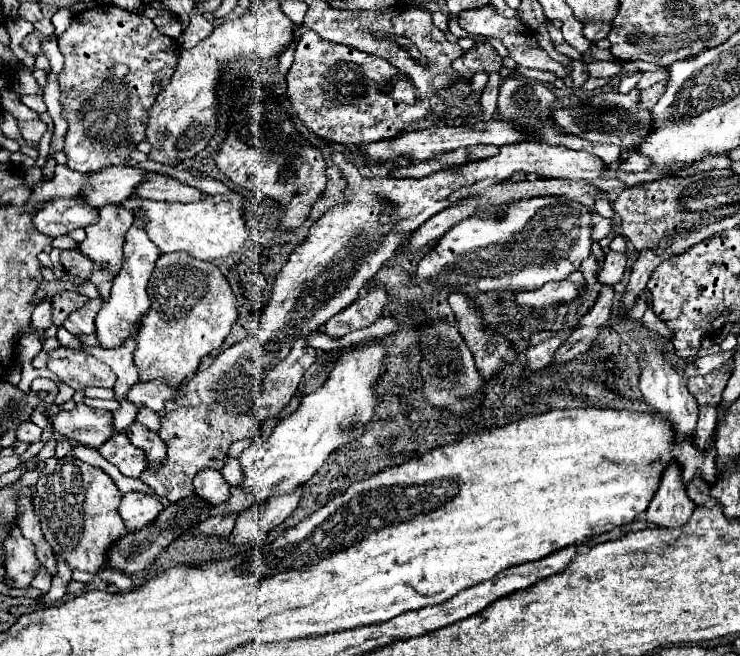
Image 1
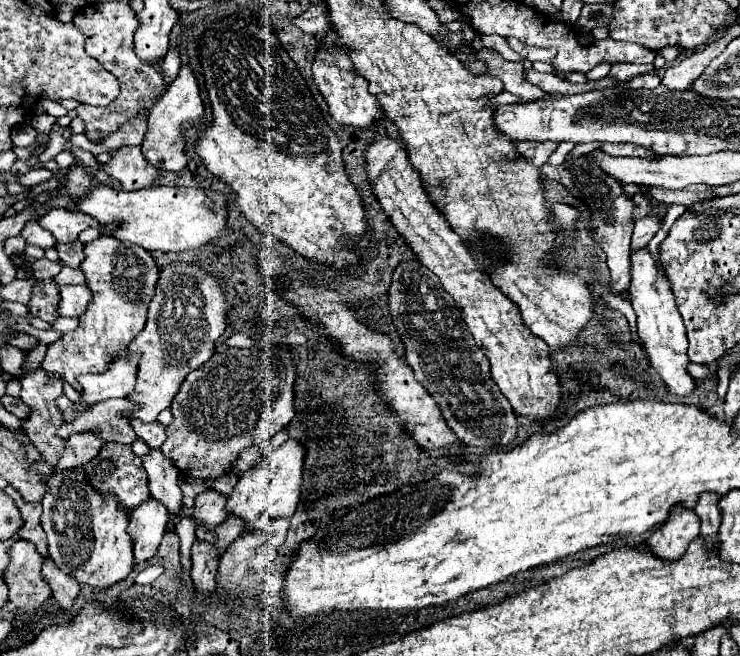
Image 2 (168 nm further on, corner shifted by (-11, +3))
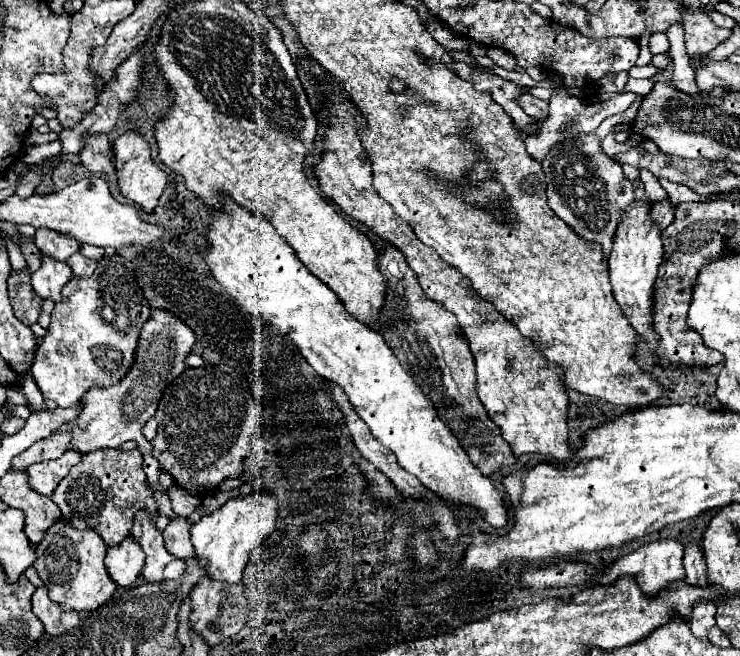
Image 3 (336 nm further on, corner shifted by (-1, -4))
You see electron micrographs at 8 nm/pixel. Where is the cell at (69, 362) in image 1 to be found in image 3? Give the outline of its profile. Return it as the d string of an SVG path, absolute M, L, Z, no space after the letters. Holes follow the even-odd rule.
M117 252L105 254L99 260L97 270L87 276L73 276L63 288L63 300L55 306L51 314L51 324L47 328L47 336L37 348L37 356L31 366L31 376L35 384L41 388L45 398L57 402L57 406L67 408L73 406L89 388L93 386L109 386L115 384L125 368L133 360L133 352L137 348L137 338L141 324L149 318L149 302L143 296L141 286L135 280L135 268L129 260L119 256Z

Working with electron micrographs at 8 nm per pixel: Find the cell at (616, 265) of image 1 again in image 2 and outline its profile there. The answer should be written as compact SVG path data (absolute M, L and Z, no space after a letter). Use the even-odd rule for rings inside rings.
M649 215L649 217L643 217L635 223L635 231L633 231L633 241L631 241L631 249L637 251L641 249L643 245L647 245L653 235L659 231L661 227L661 217L659 215Z

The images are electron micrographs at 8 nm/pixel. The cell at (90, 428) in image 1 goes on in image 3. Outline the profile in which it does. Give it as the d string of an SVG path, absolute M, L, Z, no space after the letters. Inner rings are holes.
M69 450L63 456L59 456L57 460L47 460L47 462L39 462L27 468L29 472L29 486L35 492L47 494L51 496L53 490L57 488L57 484L69 474L69 470L81 462L81 452Z

